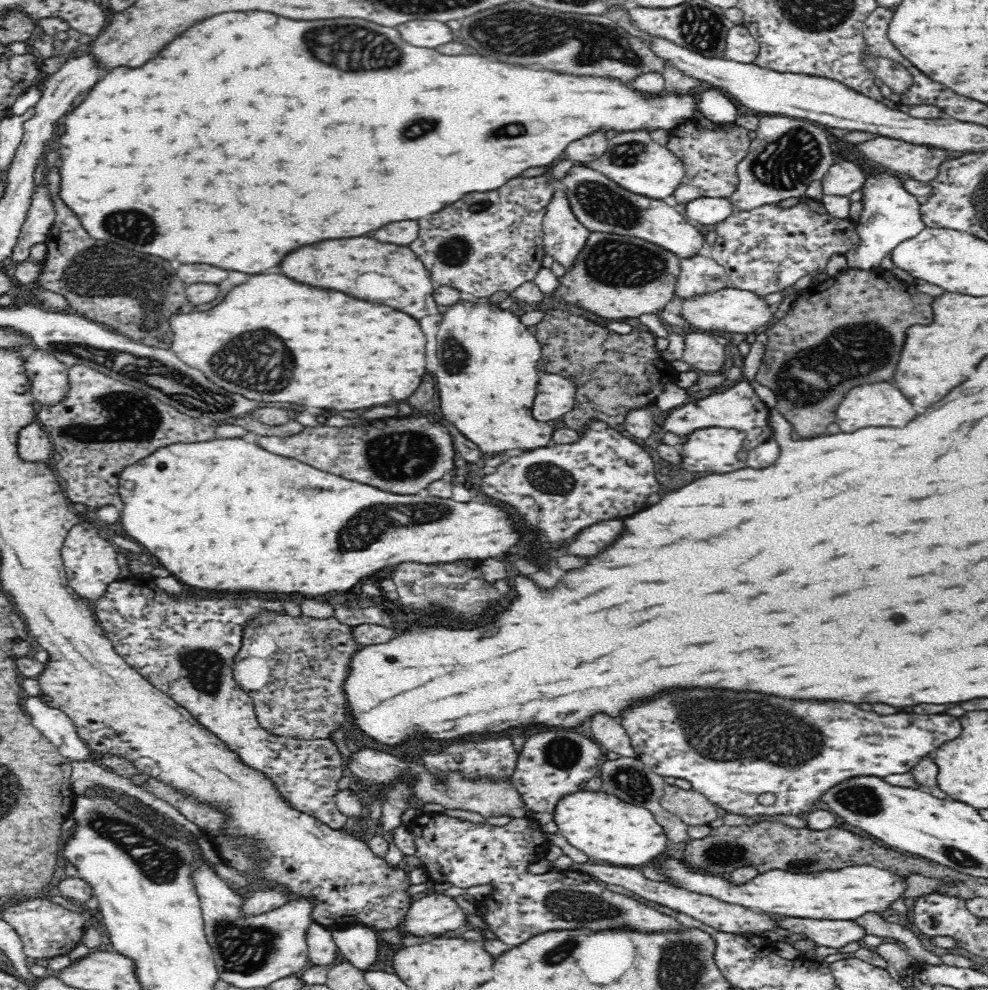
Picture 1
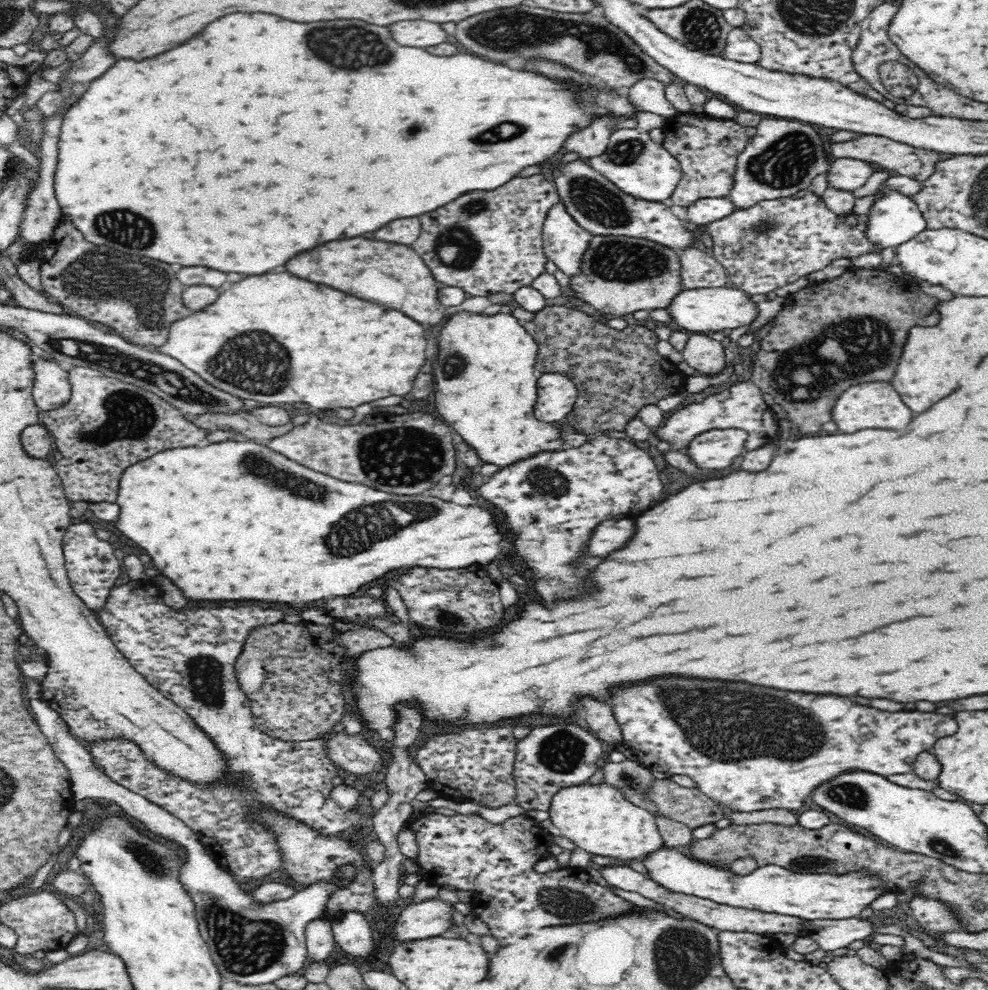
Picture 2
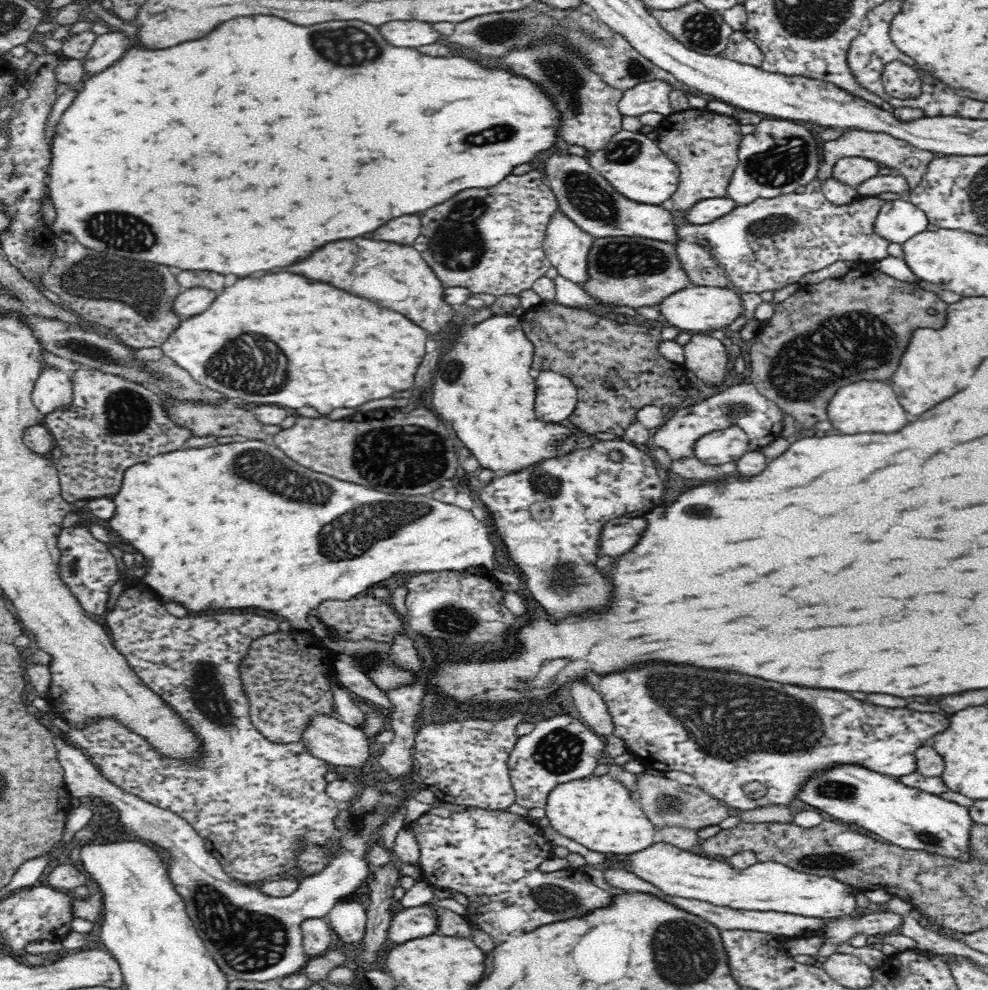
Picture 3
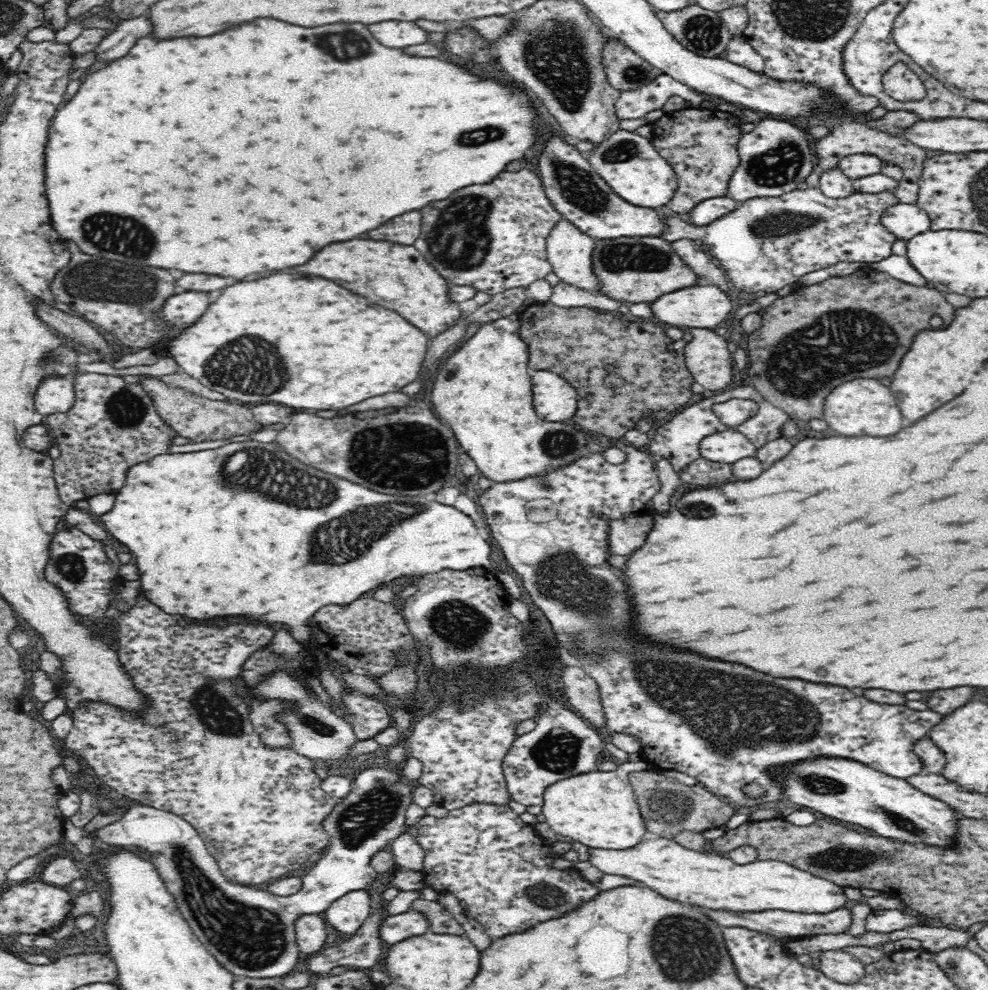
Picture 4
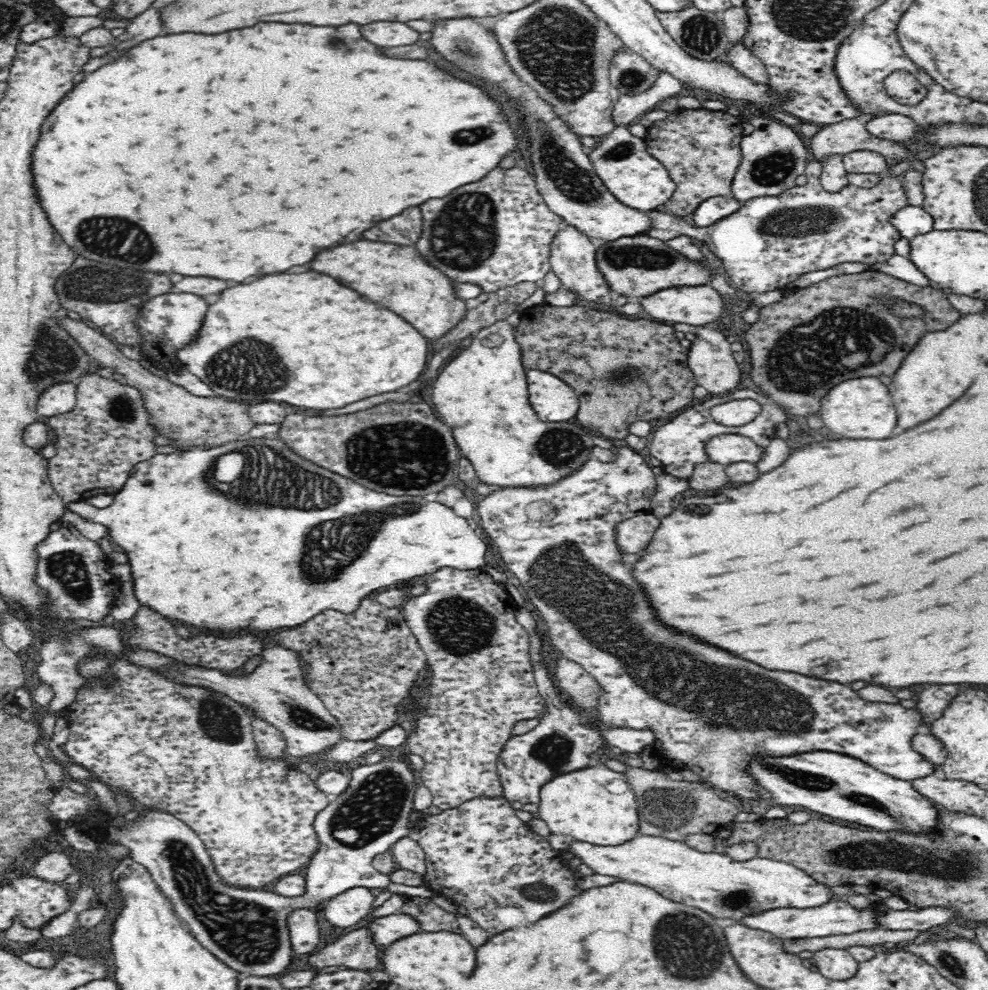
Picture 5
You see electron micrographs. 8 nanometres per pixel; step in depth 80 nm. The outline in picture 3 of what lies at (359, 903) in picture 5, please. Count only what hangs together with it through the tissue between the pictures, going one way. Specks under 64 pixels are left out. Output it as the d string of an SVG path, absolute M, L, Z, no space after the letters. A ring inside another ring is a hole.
M347 897L338 901L328 914L330 926L338 934L340 942L350 948L358 948L366 938L366 905L349 902Z

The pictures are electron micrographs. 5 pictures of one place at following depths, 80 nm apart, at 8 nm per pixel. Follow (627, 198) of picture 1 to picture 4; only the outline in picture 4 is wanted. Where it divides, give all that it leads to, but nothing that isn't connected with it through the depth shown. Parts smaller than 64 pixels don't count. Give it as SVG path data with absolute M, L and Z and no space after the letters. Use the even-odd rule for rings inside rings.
M562 134L546 142L540 156L539 172L542 185L549 200L558 213L581 232L594 239L614 239L621 237L657 237L663 238L669 230L667 220L654 208L638 206L623 200L618 193L592 168L586 154L574 146L574 142Z

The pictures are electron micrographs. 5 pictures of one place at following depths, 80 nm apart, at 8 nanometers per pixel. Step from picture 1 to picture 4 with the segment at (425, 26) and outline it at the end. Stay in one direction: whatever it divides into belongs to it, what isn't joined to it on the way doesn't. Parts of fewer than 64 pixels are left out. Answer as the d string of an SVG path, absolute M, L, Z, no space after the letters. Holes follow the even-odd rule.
M382 22L370 26L374 36L388 48L406 48L428 42L430 32L420 28L416 22Z

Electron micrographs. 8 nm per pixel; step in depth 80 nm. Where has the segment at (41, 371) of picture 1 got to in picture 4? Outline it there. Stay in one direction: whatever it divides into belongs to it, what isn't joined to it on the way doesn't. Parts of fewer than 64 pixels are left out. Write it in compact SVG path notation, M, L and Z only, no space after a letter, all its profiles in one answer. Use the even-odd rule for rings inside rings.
M64 375L44 377L33 397L36 410L44 416L67 412L75 399L72 378Z

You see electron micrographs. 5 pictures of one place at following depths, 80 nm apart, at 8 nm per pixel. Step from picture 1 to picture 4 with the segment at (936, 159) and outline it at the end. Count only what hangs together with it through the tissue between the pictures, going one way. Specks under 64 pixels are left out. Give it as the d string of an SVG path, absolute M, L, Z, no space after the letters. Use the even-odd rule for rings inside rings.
M864 122L830 125L829 134L816 142L815 150L818 156L817 166L822 173L830 172L832 168L838 166L842 158L854 154L870 154L880 159L884 165L900 166L900 168L902 168L901 183L893 192L893 195L898 203L904 204L916 204L919 180L923 173L923 166L932 154L932 152L912 144L902 136L892 135L876 128L873 129L868 126L868 124L864 124Z

